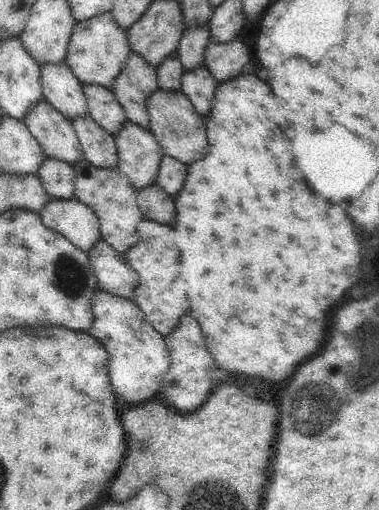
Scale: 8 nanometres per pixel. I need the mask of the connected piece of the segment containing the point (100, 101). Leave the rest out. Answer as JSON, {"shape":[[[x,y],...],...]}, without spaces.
{"shape":[[[83,83],[81,87],[85,93],[87,107],[89,107],[89,116],[112,136],[117,135],[117,131],[121,131],[121,127],[125,125],[127,117],[115,99],[115,94],[107,87],[101,87],[101,85]]]}

